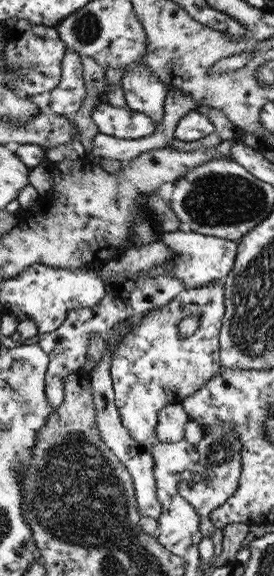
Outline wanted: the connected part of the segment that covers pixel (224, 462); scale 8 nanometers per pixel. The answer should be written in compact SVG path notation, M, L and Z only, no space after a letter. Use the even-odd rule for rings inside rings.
M214 424L203 428L203 439L196 445L199 451L199 463L207 467L204 479L190 483L180 480L178 484L179 495L196 510L200 518L199 528L204 536L212 536L216 526L211 522L211 512L218 509L238 491L239 481L243 471L243 442L239 440L237 429L226 424Z

